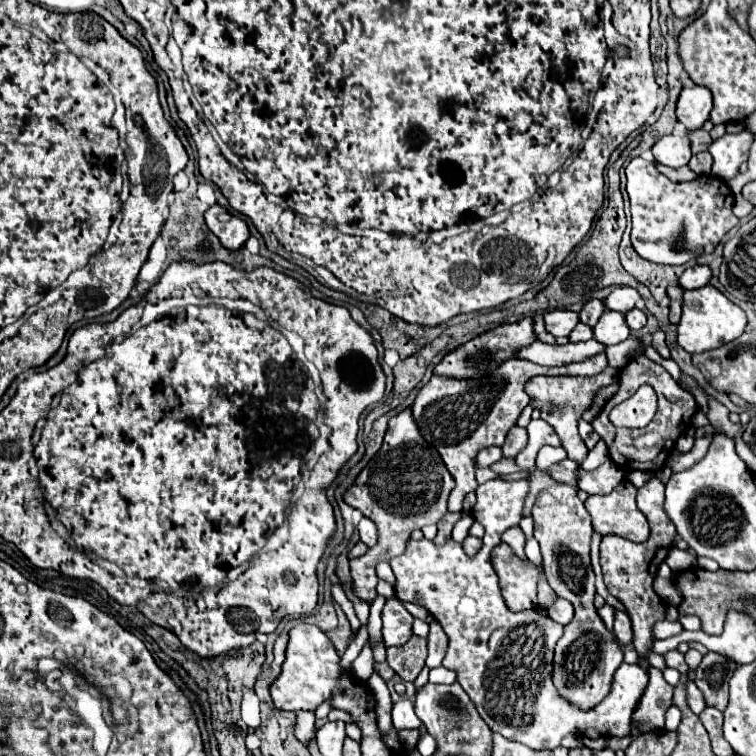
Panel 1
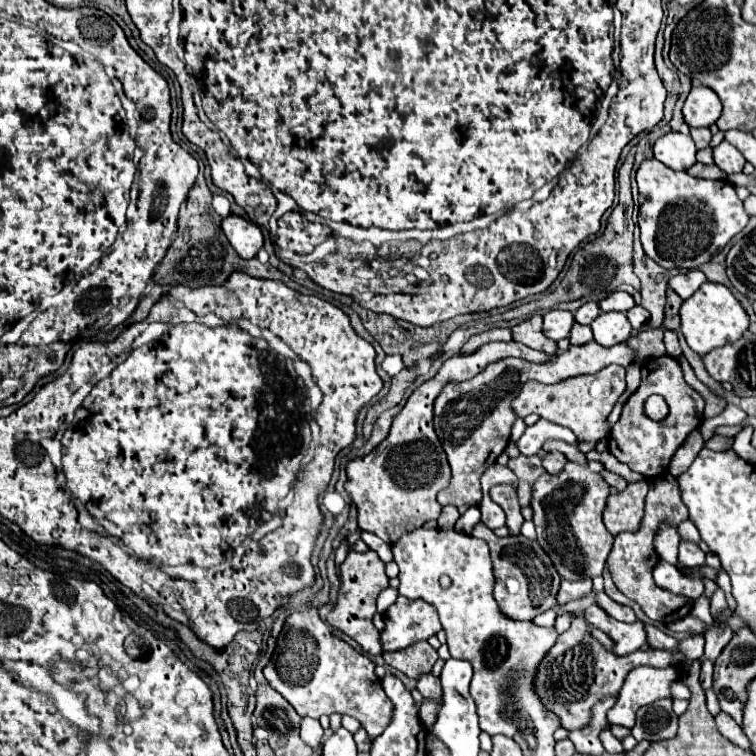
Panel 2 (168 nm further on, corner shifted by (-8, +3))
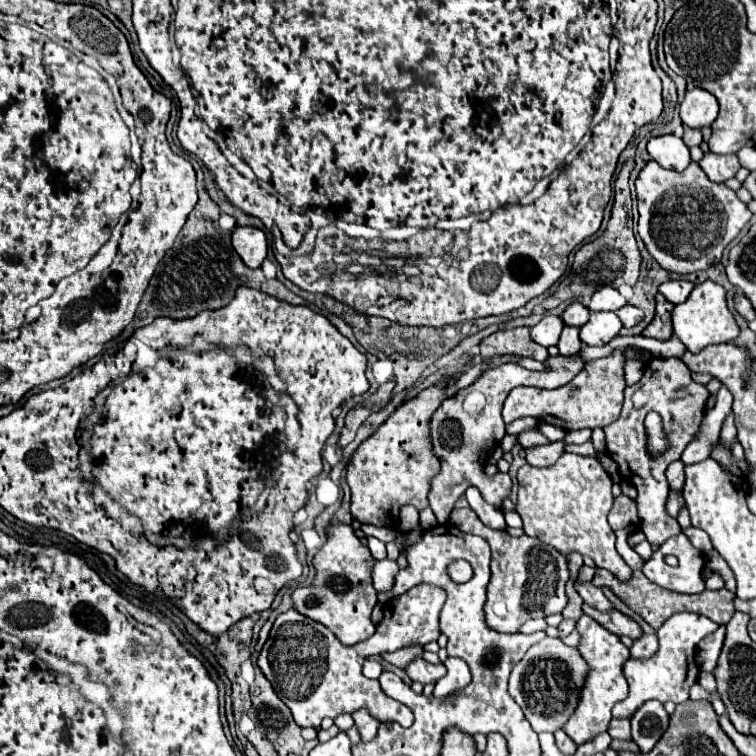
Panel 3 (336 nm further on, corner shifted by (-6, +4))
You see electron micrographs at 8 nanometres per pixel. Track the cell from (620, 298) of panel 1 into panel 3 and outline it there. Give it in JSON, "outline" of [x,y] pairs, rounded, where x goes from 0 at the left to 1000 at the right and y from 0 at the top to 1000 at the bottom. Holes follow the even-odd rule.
{"outline":[[[803,378],[803,381],[792,381],[792,384],[782,392],[776,407],[779,407],[782,413],[798,413],[798,410],[816,413],[816,410],[824,407],[827,402],[829,402],[829,397],[827,397],[813,381]]]}

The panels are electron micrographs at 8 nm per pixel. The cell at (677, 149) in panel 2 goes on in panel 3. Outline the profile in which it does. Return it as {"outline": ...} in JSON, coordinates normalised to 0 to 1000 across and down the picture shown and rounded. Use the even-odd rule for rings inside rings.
{"outline":[[[888,177],[861,183],[856,188],[856,201],[877,222],[888,222],[896,228],[903,228],[914,217],[911,196],[903,190],[901,183],[888,180]]]}

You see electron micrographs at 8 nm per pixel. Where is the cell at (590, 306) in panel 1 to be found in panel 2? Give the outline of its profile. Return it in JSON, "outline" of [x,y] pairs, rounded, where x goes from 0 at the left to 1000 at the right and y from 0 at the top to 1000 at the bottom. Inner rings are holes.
{"outline":[[[779,398],[779,401],[774,401],[766,411],[761,411],[761,425],[769,427],[769,430],[782,430],[784,422],[787,422],[792,414],[795,414],[792,403],[790,403],[787,398]]]}

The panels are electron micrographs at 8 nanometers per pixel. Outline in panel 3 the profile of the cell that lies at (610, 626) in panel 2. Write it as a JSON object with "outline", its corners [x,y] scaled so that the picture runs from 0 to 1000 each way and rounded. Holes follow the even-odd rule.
{"outline":[[[774,812],[763,820],[763,836],[769,839],[769,849],[763,860],[766,865],[771,865],[779,889],[776,889],[776,902],[771,905],[766,921],[766,934],[761,937],[761,944],[747,955],[745,966],[758,976],[761,984],[771,984],[803,966],[808,955],[811,931],[829,923],[829,899],[824,894],[824,878],[827,873],[832,873],[832,857],[813,839],[798,833],[798,828],[792,828],[784,817]]]}

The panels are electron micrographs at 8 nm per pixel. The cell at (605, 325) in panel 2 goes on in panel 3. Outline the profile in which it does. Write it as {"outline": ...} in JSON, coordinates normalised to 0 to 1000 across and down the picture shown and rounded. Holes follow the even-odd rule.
{"outline":[[[787,413],[769,434],[766,447],[776,458],[800,458],[806,450],[811,450],[819,442],[821,434],[824,429],[813,413]]]}

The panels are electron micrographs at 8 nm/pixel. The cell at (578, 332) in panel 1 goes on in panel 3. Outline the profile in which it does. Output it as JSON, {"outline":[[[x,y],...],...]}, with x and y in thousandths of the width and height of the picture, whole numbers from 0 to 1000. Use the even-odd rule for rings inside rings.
{"outline":[[[747,431],[745,434],[745,442],[737,452],[737,460],[739,460],[739,468],[742,471],[758,471],[769,463],[769,450],[766,450],[766,434],[755,434],[755,431]]]}

